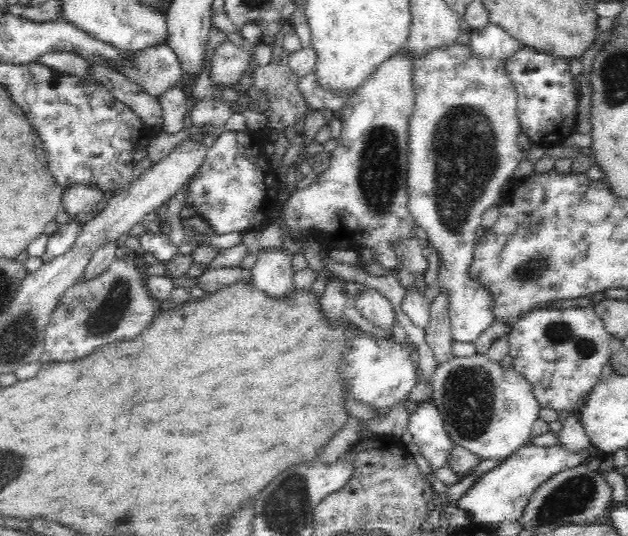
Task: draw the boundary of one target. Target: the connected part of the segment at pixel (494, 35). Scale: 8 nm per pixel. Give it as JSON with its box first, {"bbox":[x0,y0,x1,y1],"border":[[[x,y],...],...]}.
{"bbox":[470,22,522,60],"border":[[[489,22],[481,29],[470,33],[470,46],[477,55],[501,60],[508,60],[522,47],[518,39],[507,33],[500,25]]]}

